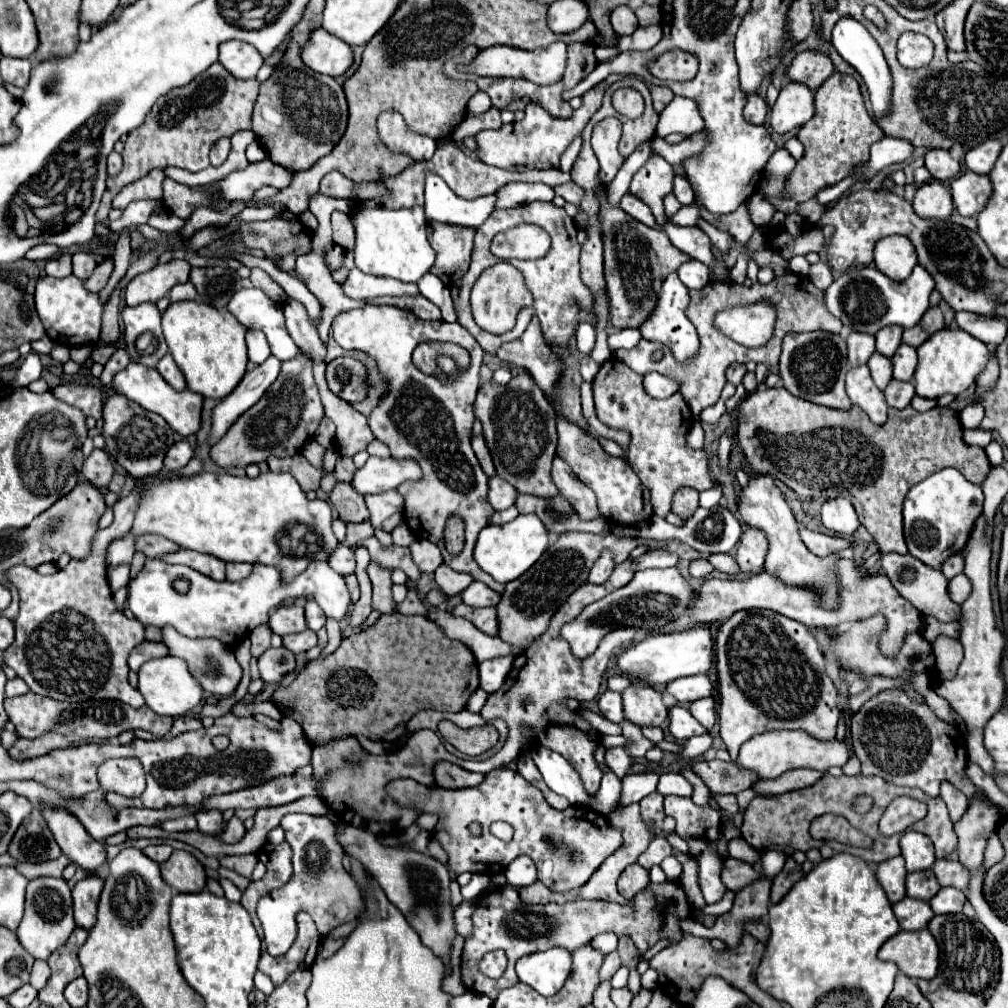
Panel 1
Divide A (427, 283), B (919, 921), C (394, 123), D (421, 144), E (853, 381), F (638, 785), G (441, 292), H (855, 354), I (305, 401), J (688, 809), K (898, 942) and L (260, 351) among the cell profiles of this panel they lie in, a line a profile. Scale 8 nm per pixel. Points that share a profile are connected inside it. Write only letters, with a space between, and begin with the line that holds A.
A G
B
C D
E
F
H
I
J
K
L

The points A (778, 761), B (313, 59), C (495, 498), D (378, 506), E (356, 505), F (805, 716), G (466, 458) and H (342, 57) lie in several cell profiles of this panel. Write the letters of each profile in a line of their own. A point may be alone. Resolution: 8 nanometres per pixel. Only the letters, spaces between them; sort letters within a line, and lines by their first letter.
A
B H
C
D
E
F
G

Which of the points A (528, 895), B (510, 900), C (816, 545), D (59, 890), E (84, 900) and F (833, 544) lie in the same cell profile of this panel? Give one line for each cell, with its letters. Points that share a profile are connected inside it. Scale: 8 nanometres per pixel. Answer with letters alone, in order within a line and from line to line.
A
B
C F
D
E

